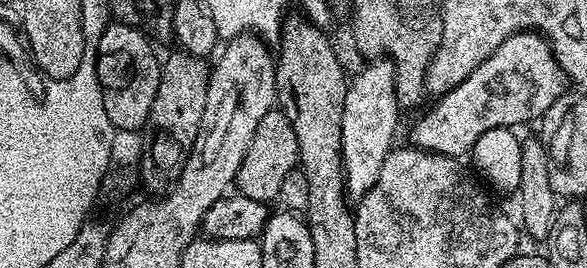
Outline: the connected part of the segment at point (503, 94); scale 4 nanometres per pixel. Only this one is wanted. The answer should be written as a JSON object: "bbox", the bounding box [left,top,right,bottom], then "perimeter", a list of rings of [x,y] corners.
{"bbox":[409,30,568,158],"perimeter":[[[527,30],[512,34],[464,82],[433,101],[434,109],[426,112],[410,128],[409,143],[426,152],[435,152],[462,158],[473,149],[480,134],[497,128],[517,129],[517,124],[529,120],[541,121],[542,117],[568,90],[564,70],[554,57],[546,37],[541,32]]]}

